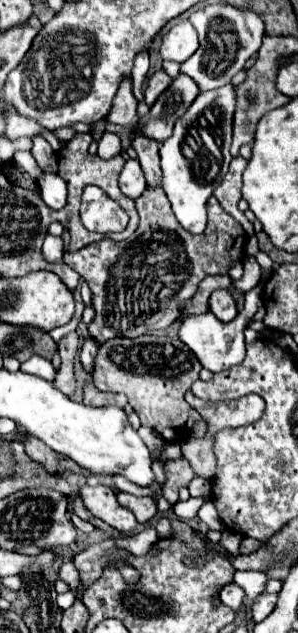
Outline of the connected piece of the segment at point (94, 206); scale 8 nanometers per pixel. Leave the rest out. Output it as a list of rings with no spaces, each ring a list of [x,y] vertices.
[[[83,199],[81,201],[81,221],[85,229],[107,235],[113,231],[123,231],[127,227],[127,213],[109,199]]]

